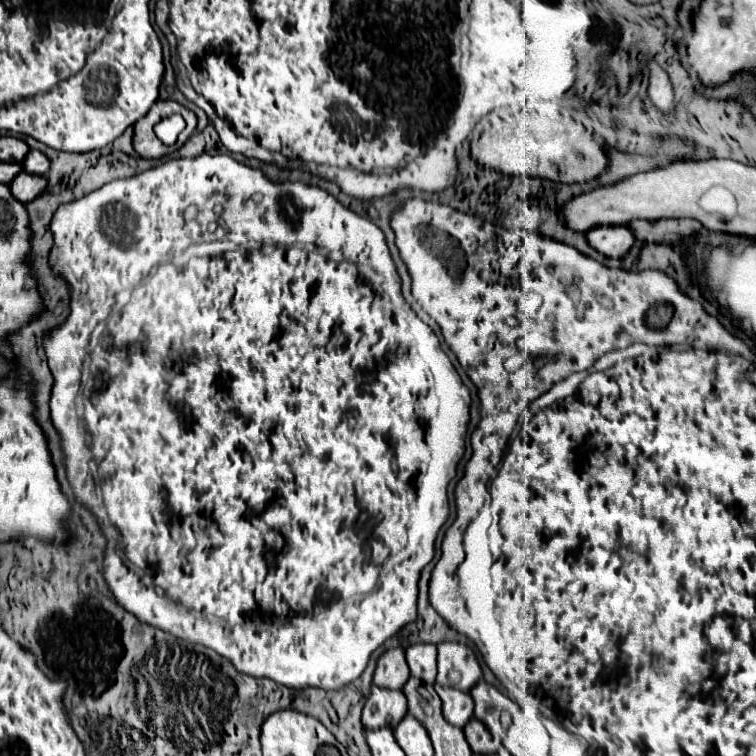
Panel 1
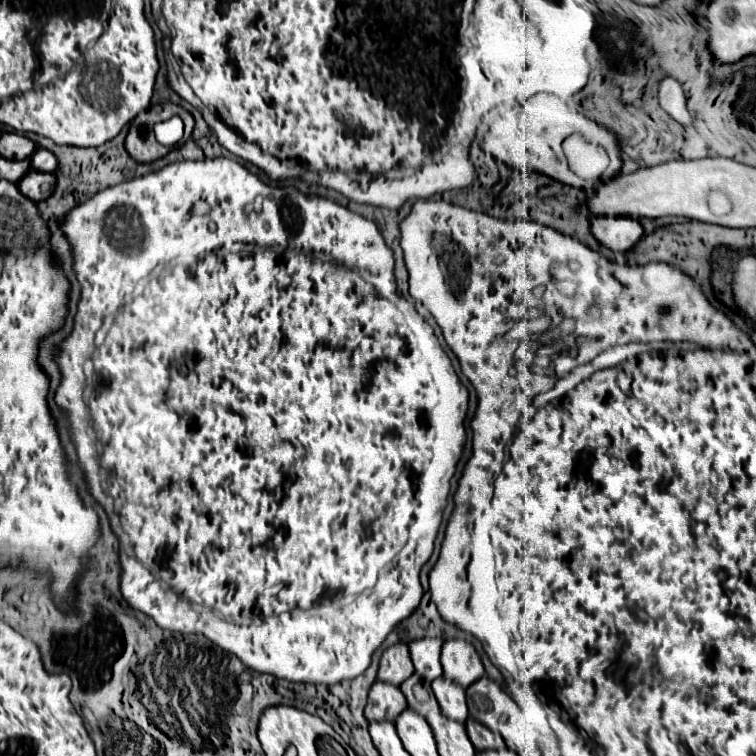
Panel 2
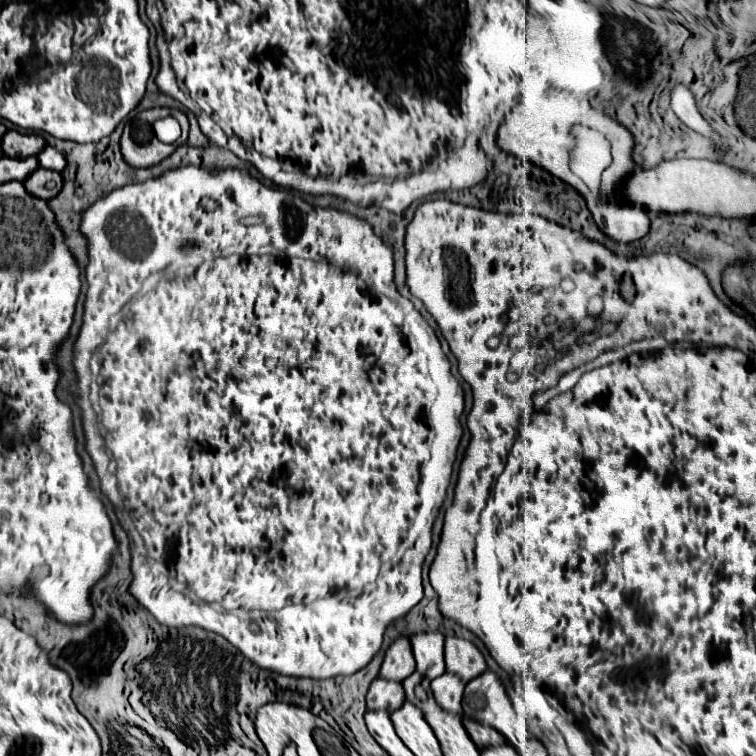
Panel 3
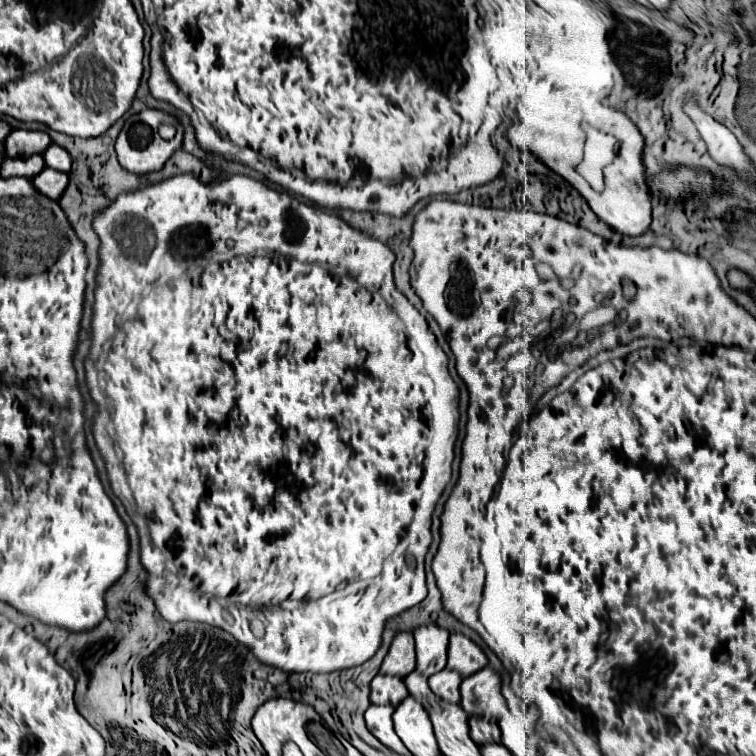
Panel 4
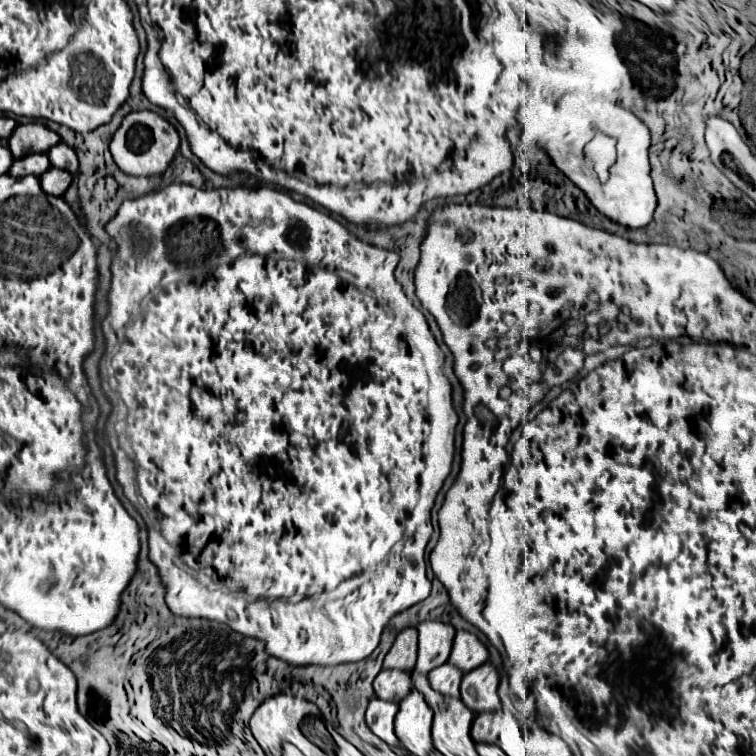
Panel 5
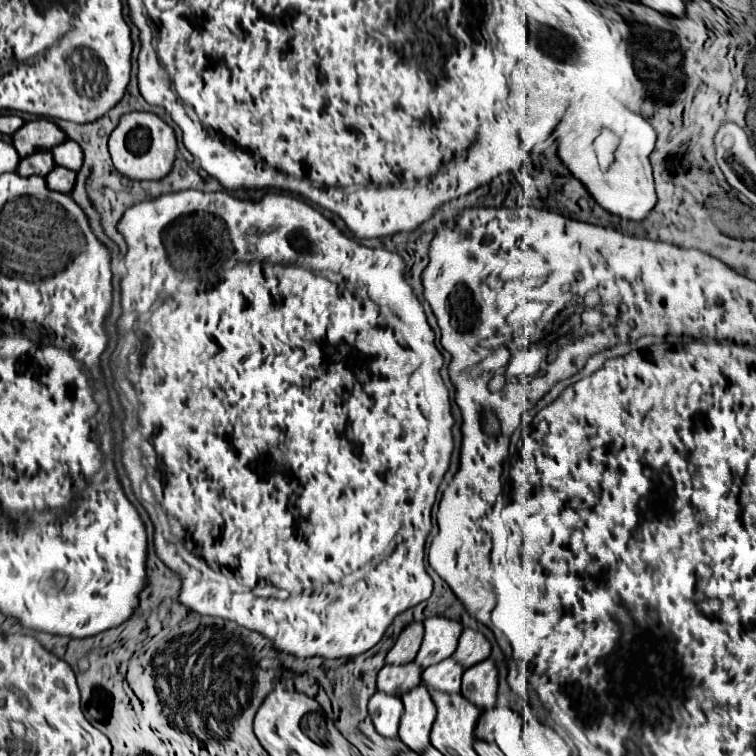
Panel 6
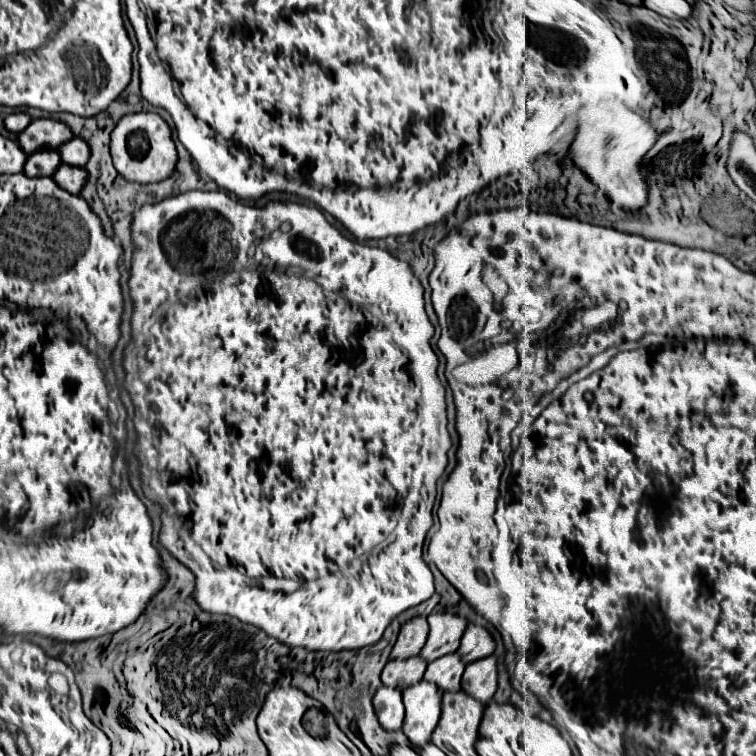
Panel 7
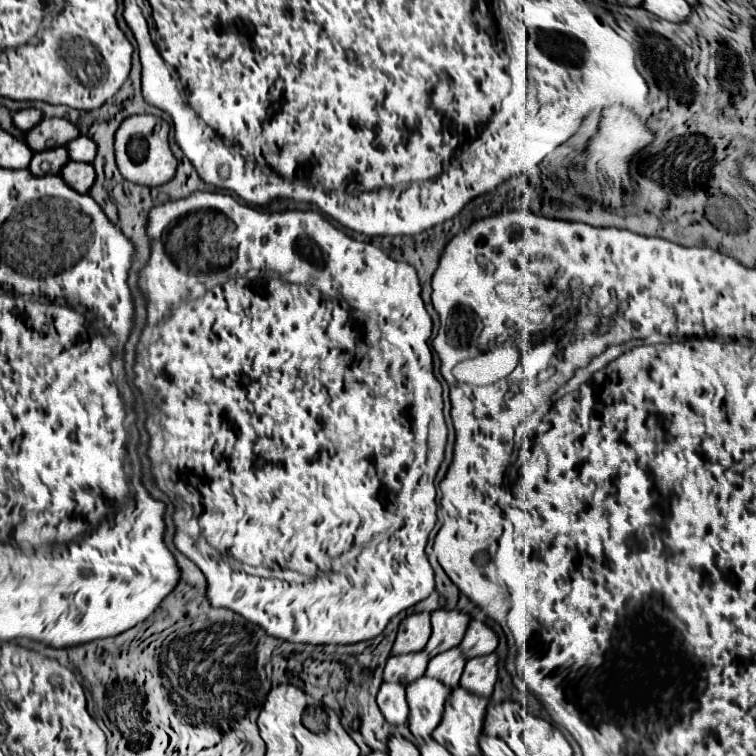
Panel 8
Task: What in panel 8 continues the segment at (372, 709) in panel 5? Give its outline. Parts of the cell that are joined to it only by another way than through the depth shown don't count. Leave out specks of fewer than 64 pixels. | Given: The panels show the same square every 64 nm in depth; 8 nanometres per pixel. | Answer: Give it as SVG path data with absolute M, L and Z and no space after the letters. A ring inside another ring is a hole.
M384 682L380 686L376 702L378 702L378 708L380 708L386 722L390 722L394 726L400 726L400 724L404 724L408 720L408 704L406 704L402 684Z

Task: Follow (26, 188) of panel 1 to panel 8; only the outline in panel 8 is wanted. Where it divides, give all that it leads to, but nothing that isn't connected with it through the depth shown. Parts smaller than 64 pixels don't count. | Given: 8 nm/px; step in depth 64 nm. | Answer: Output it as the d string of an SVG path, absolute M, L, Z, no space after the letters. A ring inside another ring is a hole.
M68 162L62 170L60 170L62 180L76 190L78 194L86 194L90 190L90 186L94 184L94 168L92 164L78 164L78 162Z

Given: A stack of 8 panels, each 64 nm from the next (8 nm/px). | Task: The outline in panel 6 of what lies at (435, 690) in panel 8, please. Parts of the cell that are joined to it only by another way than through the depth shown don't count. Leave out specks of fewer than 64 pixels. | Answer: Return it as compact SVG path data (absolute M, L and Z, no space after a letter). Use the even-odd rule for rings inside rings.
M416 686L404 694L402 704L404 714L400 716L398 736L410 750L422 754L430 746L430 728L436 718L436 708L424 686Z

